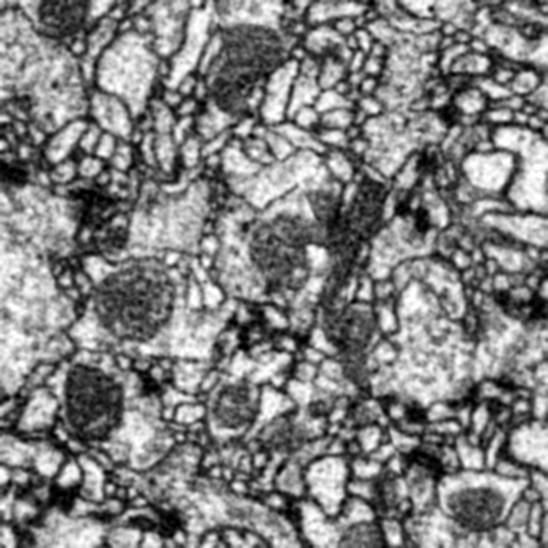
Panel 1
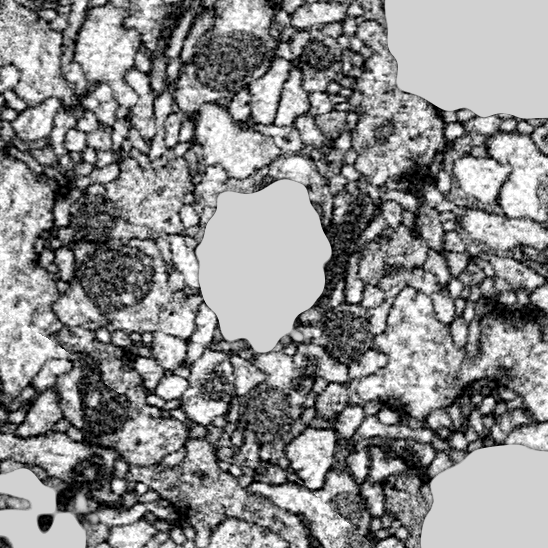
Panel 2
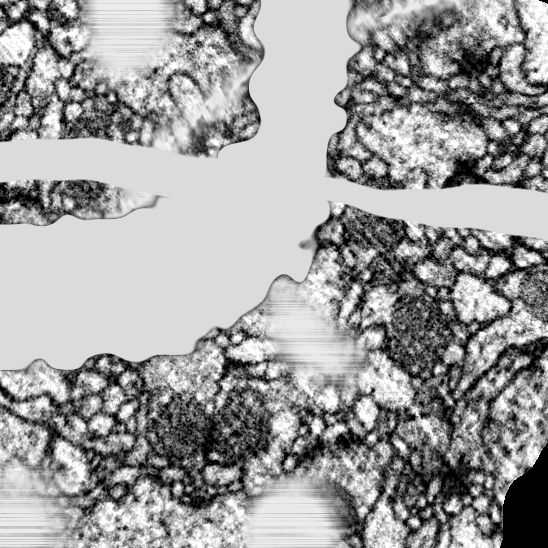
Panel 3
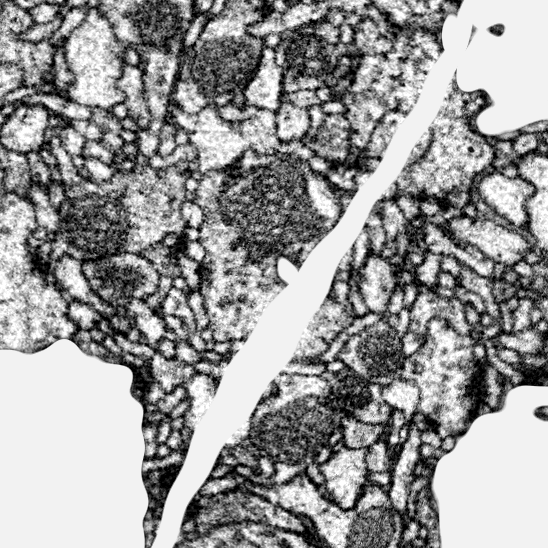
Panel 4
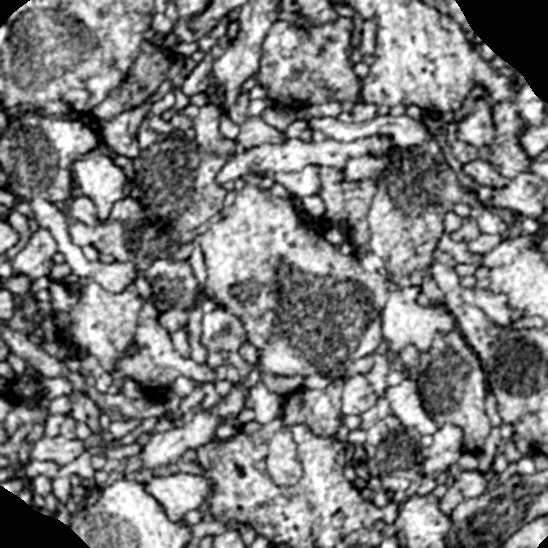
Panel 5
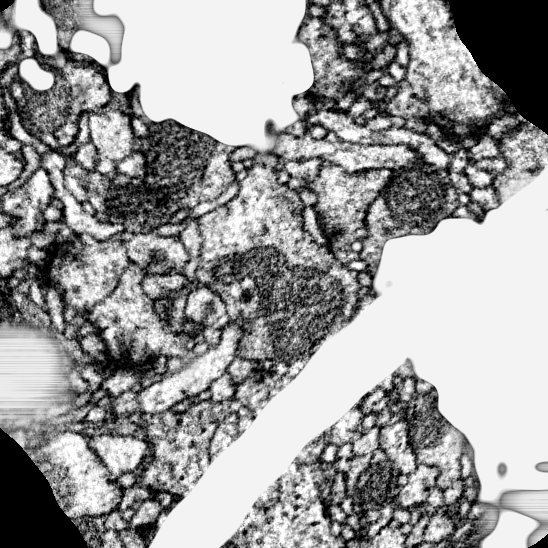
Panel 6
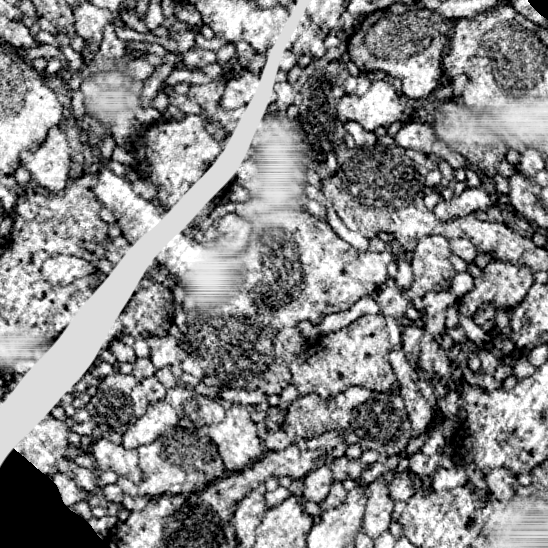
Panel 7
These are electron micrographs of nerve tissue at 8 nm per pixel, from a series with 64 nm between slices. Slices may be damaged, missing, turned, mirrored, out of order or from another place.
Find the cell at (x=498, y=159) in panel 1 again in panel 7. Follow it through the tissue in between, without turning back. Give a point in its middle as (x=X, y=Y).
(x=49, y=164)

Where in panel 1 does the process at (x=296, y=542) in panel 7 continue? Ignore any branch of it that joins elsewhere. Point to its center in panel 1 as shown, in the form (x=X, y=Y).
(x=127, y=70)

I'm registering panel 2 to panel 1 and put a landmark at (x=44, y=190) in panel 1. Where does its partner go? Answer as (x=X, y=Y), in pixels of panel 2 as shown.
(x=27, y=165)

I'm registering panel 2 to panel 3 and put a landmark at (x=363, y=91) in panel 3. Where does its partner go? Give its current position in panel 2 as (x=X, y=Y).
(x=446, y=285)

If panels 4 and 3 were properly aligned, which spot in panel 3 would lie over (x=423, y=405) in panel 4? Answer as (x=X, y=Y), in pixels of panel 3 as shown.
(x=444, y=168)

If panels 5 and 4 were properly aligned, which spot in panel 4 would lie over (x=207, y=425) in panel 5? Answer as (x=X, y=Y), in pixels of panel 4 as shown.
(x=441, y=226)

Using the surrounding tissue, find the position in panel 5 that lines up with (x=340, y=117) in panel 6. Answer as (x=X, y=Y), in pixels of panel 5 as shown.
(x=322, y=116)

